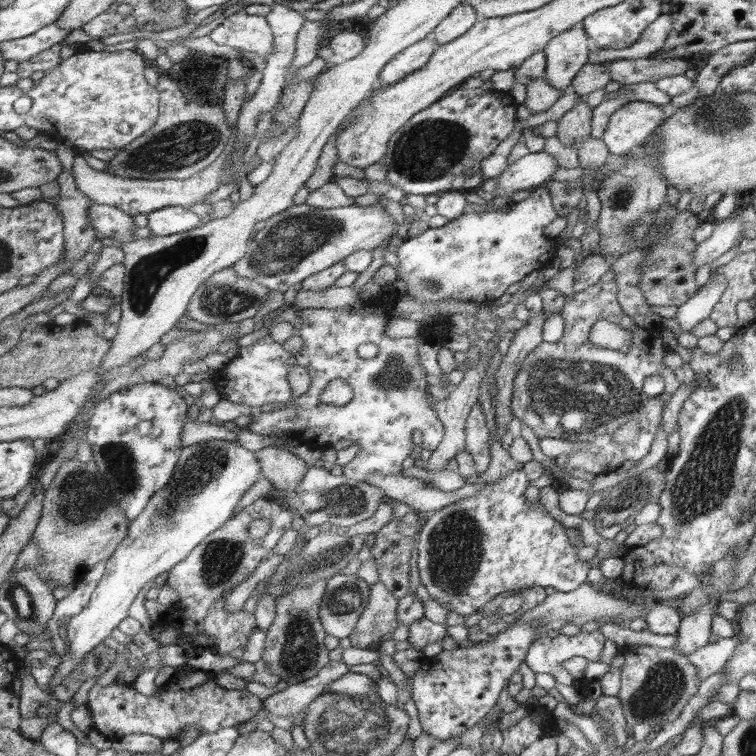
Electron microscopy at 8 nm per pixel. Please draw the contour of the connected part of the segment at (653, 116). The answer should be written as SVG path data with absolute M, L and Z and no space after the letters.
M634 101L616 111L601 138L611 154L628 154L642 147L665 122L662 109L652 102Z

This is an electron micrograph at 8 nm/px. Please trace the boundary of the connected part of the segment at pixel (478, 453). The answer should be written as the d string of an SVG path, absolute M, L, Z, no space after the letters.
M479 402L472 407L466 418L465 433L465 450L472 455L476 471L485 472L490 464L490 445L488 443L490 428L488 428L486 416Z

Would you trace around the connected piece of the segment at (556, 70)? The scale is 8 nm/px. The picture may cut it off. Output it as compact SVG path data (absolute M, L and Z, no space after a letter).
M575 26L552 39L544 50L547 61L544 79L548 85L566 92L580 70L590 63L591 50L596 47L587 31Z

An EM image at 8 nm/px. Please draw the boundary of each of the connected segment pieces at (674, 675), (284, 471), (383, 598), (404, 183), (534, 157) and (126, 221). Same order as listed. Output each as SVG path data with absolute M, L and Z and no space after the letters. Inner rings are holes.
M628 646L618 652L625 656L625 663L620 668L621 689L617 697L621 700L628 726L645 722L658 729L676 720L700 685L694 664L674 648Z
M271 446L255 454L258 455L262 477L284 491L293 491L308 470L308 462L300 458L300 454L293 454L292 450Z
M381 583L370 585L370 598L350 633L352 647L370 649L379 646L382 636L390 637L399 625L399 600Z
M480 87L457 89L416 114L390 138L387 156L381 162L388 167L386 181L408 196L476 192L486 180L481 170L482 160L510 136L517 113L518 104L509 93L485 92ZM466 168L471 168L474 174L464 176Z
M546 151L527 153L516 163L510 164L500 177L494 179L498 184L494 196L510 196L519 190L531 191L543 187L552 181L558 168L554 156Z
M89 203L88 218L98 234L98 239L112 236L121 242L133 241L132 234L136 225L132 217L115 206Z

